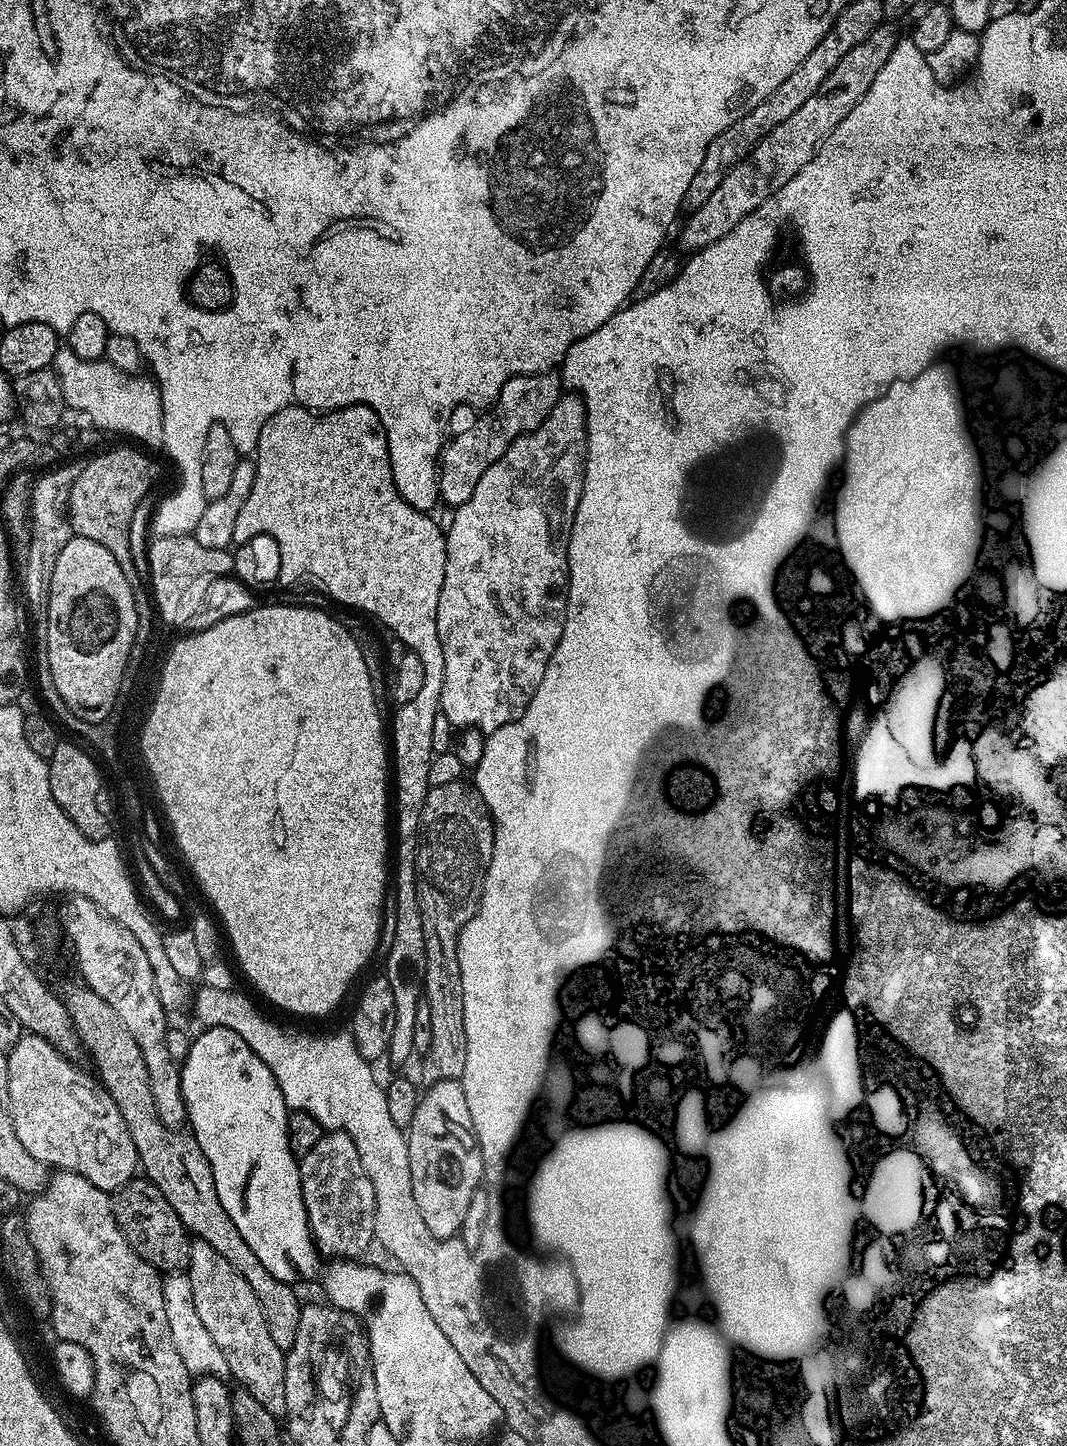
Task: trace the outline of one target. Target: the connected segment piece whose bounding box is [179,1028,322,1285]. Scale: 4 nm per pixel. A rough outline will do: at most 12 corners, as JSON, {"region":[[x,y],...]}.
{"region":[[204,1028],[179,1065],[218,1202],[274,1278],[322,1260],[270,1066]]}

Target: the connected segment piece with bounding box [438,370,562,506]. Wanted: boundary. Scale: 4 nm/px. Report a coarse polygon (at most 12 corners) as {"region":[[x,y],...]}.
{"region":[[555,371],[506,382],[497,410],[438,465],[440,499],[466,503],[478,478],[562,395]]}

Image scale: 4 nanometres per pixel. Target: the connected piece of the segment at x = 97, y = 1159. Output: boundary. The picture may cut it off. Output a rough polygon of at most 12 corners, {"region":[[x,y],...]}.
{"region":[[46,1038],[7,1053],[14,1134],[109,1194],[134,1138],[99,1079]]}

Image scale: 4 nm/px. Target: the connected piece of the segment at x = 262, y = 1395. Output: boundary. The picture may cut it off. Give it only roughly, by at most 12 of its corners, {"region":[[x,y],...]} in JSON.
{"region":[[192,1240],[195,1309],[231,1379],[286,1410],[286,1352],[250,1282]]}

